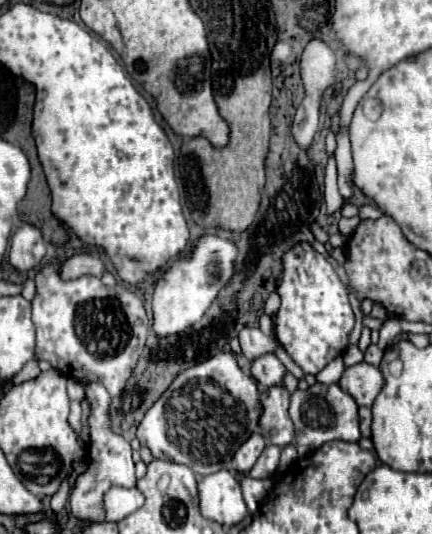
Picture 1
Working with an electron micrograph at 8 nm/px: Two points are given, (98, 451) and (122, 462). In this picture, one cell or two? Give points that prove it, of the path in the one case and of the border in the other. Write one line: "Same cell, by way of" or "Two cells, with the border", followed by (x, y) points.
Same cell, by way of (95, 455)

